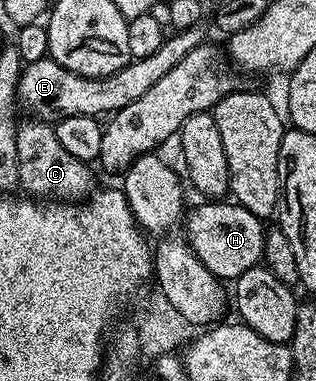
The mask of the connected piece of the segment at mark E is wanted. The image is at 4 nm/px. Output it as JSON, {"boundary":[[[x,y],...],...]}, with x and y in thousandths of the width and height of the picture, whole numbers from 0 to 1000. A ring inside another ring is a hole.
{"boundary":[[[636,68],[579,81],[551,81],[525,97],[506,123],[487,139],[443,150],[415,152],[392,181],[380,181],[351,197],[332,197],[307,207],[304,202],[266,202],[203,181],[155,150],[85,165],[73,173],[63,194],[54,236],[54,262],[98,291],[104,310],[120,318],[180,318],[203,307],[266,307],[294,302],[301,307],[348,307],[364,294],[392,286],[399,276],[434,265],[446,252],[494,220],[519,194],[541,189],[547,178],[582,150],[604,139],[608,129],[646,113]]]}

